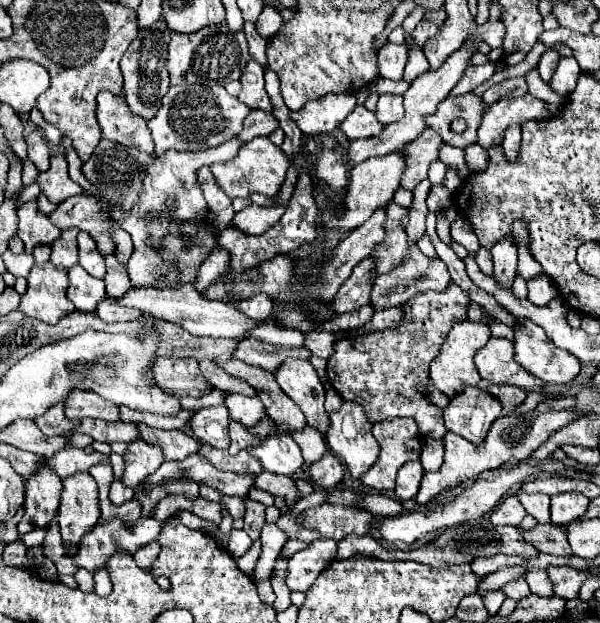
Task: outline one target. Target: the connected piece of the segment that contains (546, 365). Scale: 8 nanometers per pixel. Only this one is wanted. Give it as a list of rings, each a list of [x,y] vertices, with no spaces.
[[[518,319],[518,321],[520,323],[514,327],[516,361],[530,375],[542,379],[546,385],[568,385],[568,383],[572,383],[578,377],[578,373],[580,373],[580,361],[572,353],[552,345],[552,341],[548,341],[546,333],[538,325],[532,325],[532,321],[524,321],[524,319]]]

